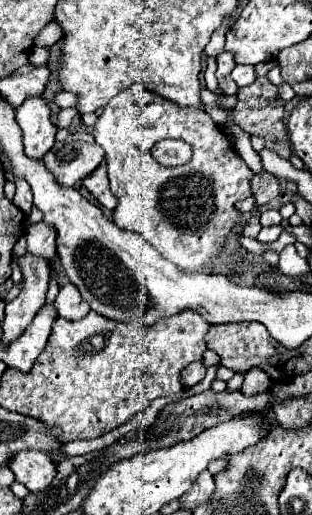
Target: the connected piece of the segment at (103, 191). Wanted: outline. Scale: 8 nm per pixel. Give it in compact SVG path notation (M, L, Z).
M102 163L102 167L98 167L90 177L86 177L82 181L82 185L98 199L98 203L102 207L106 207L108 211L114 211L116 197L110 191L110 183L108 183L108 177L106 177L106 163Z

